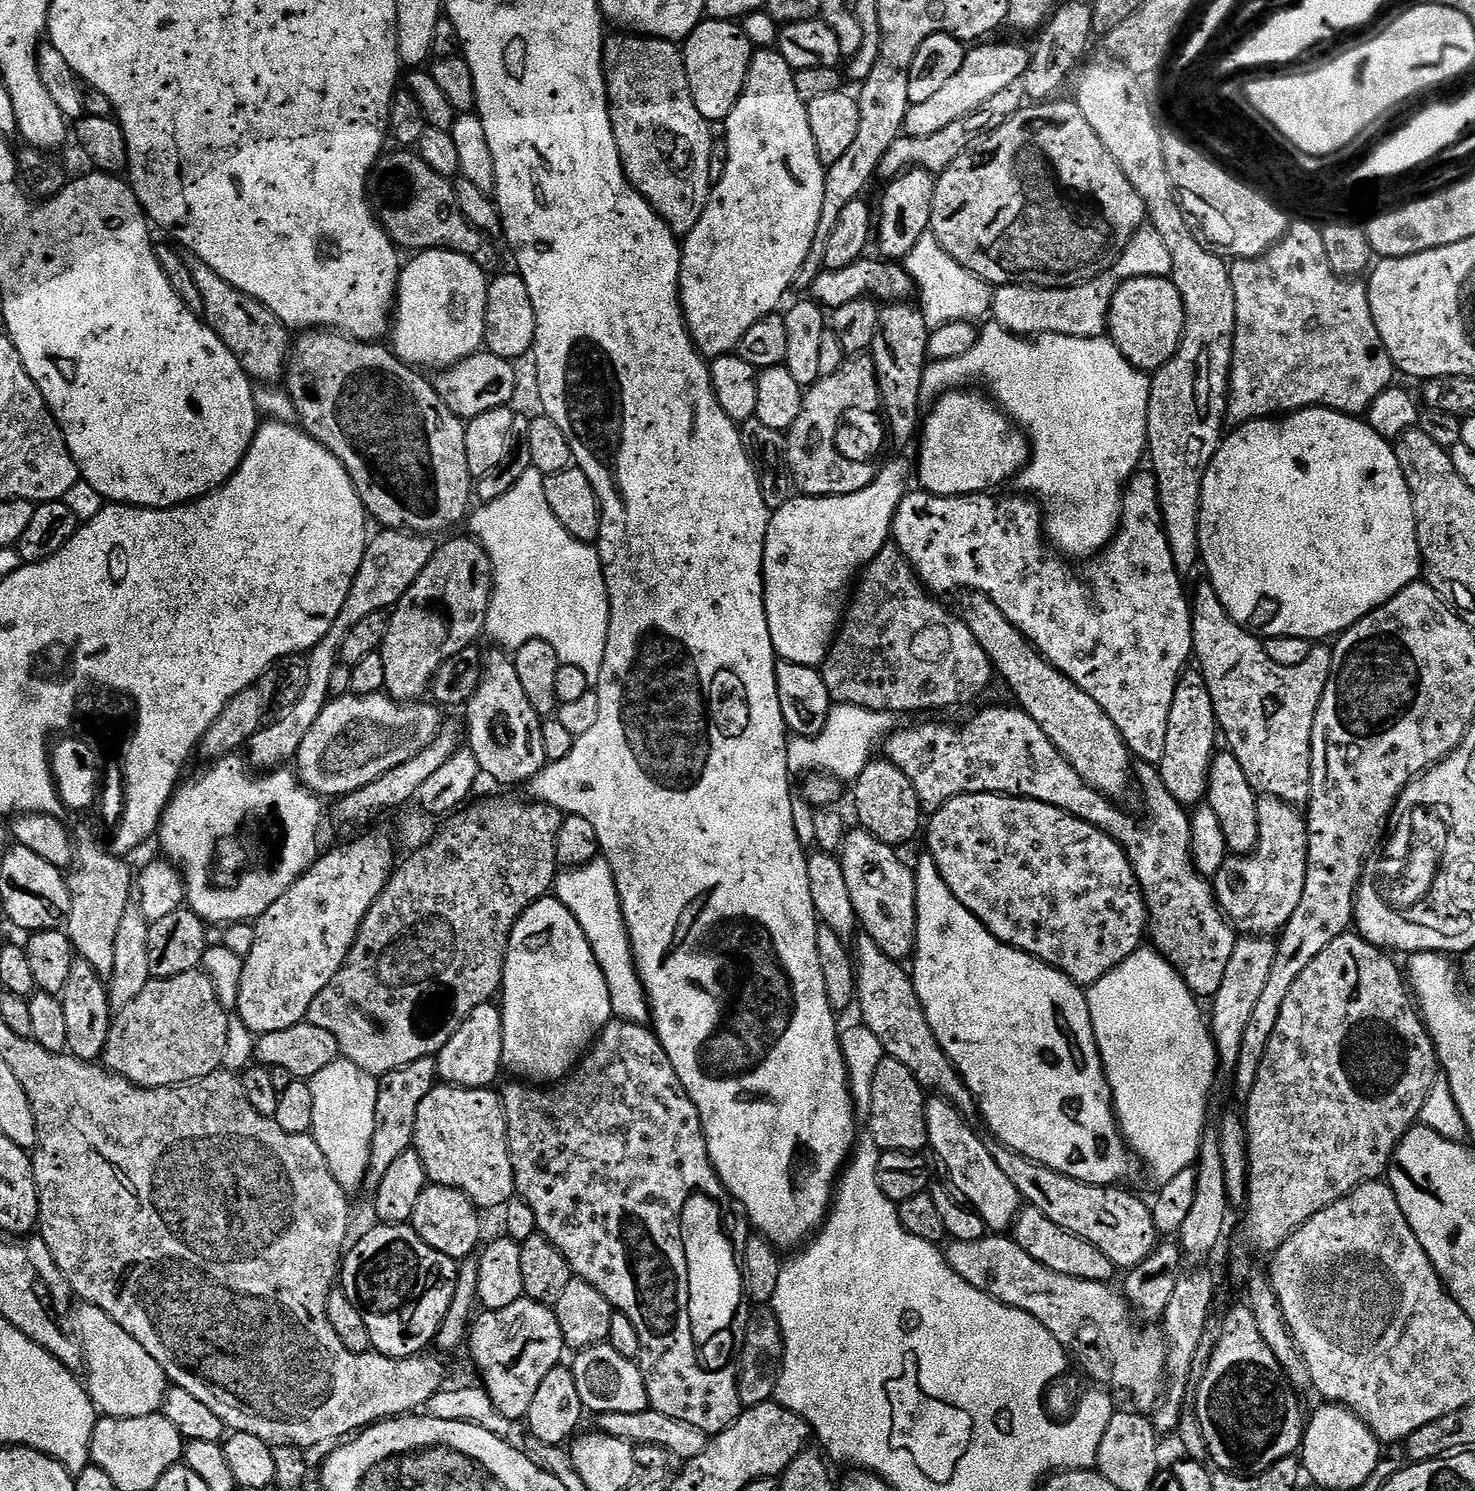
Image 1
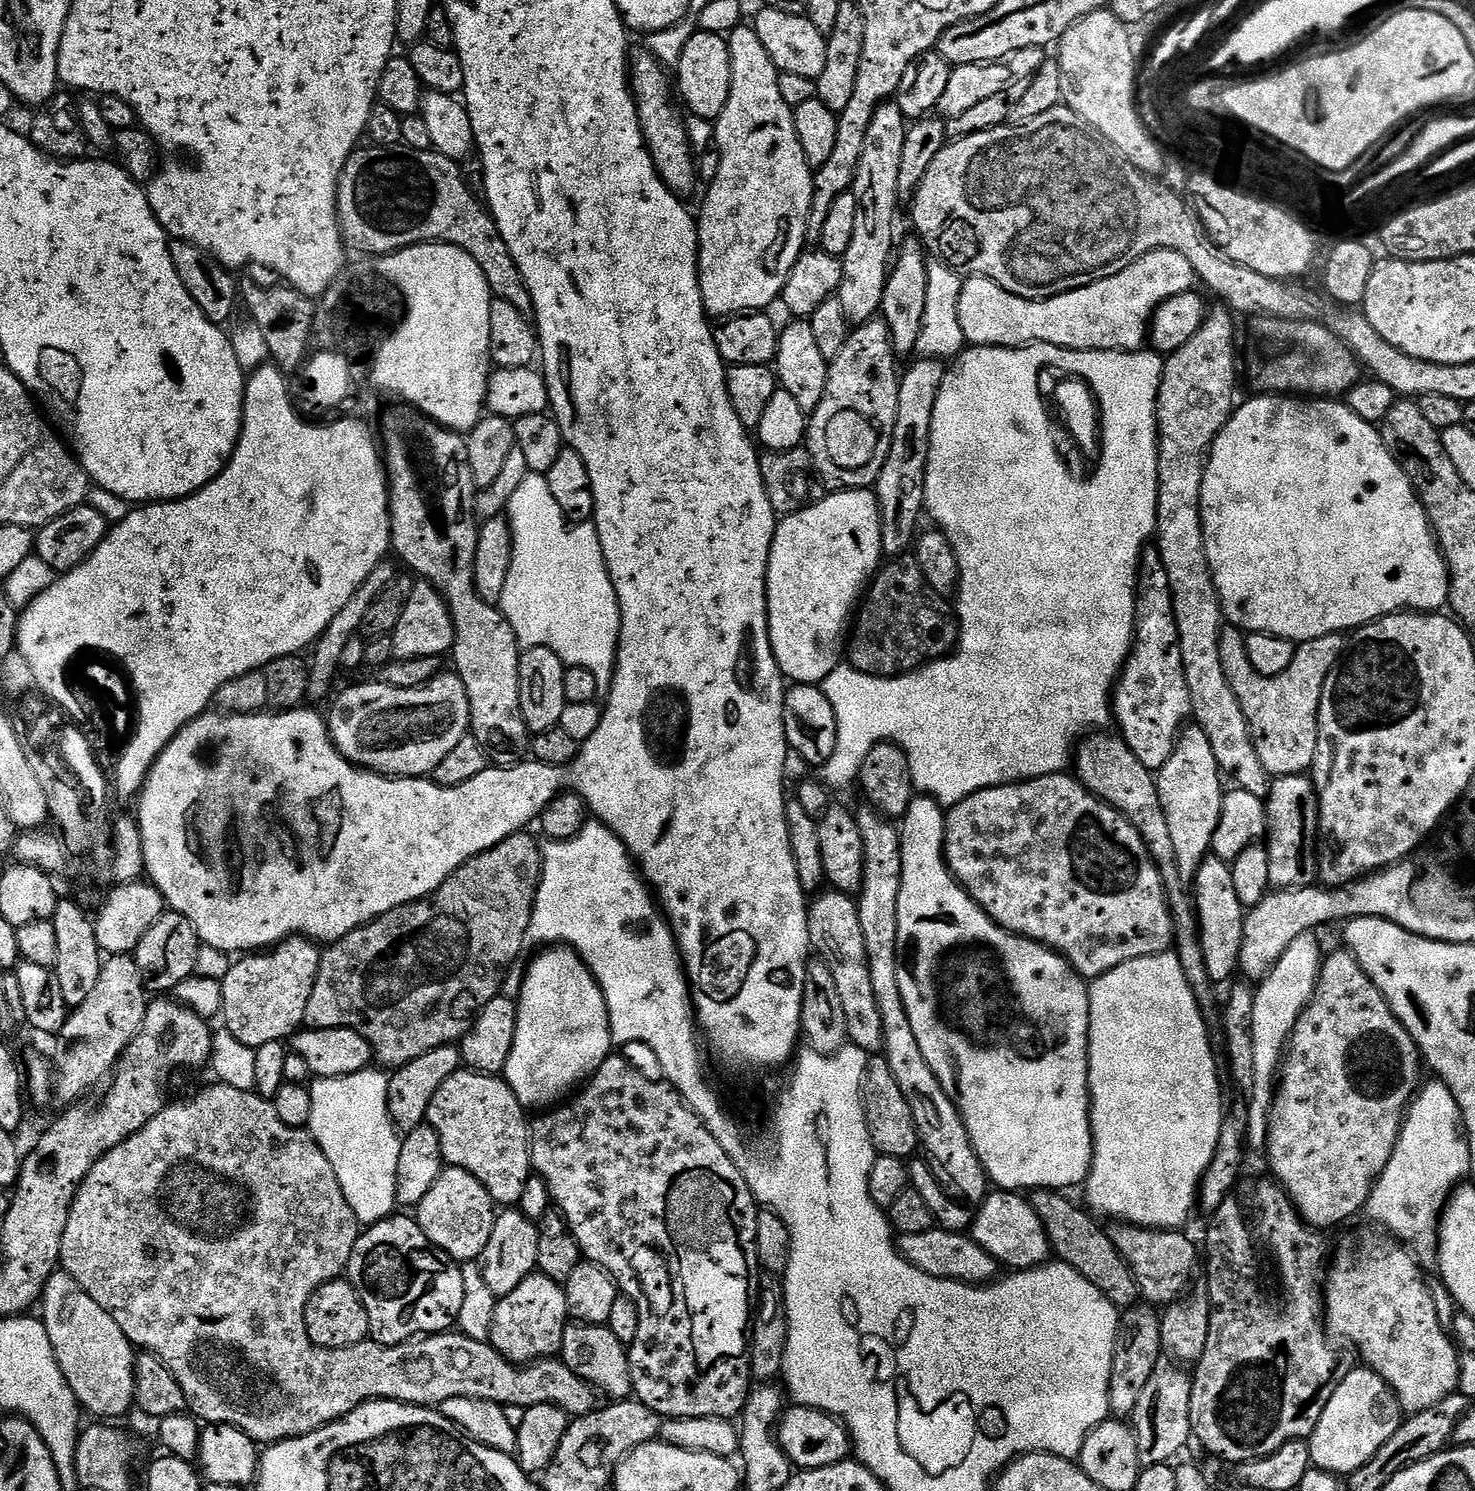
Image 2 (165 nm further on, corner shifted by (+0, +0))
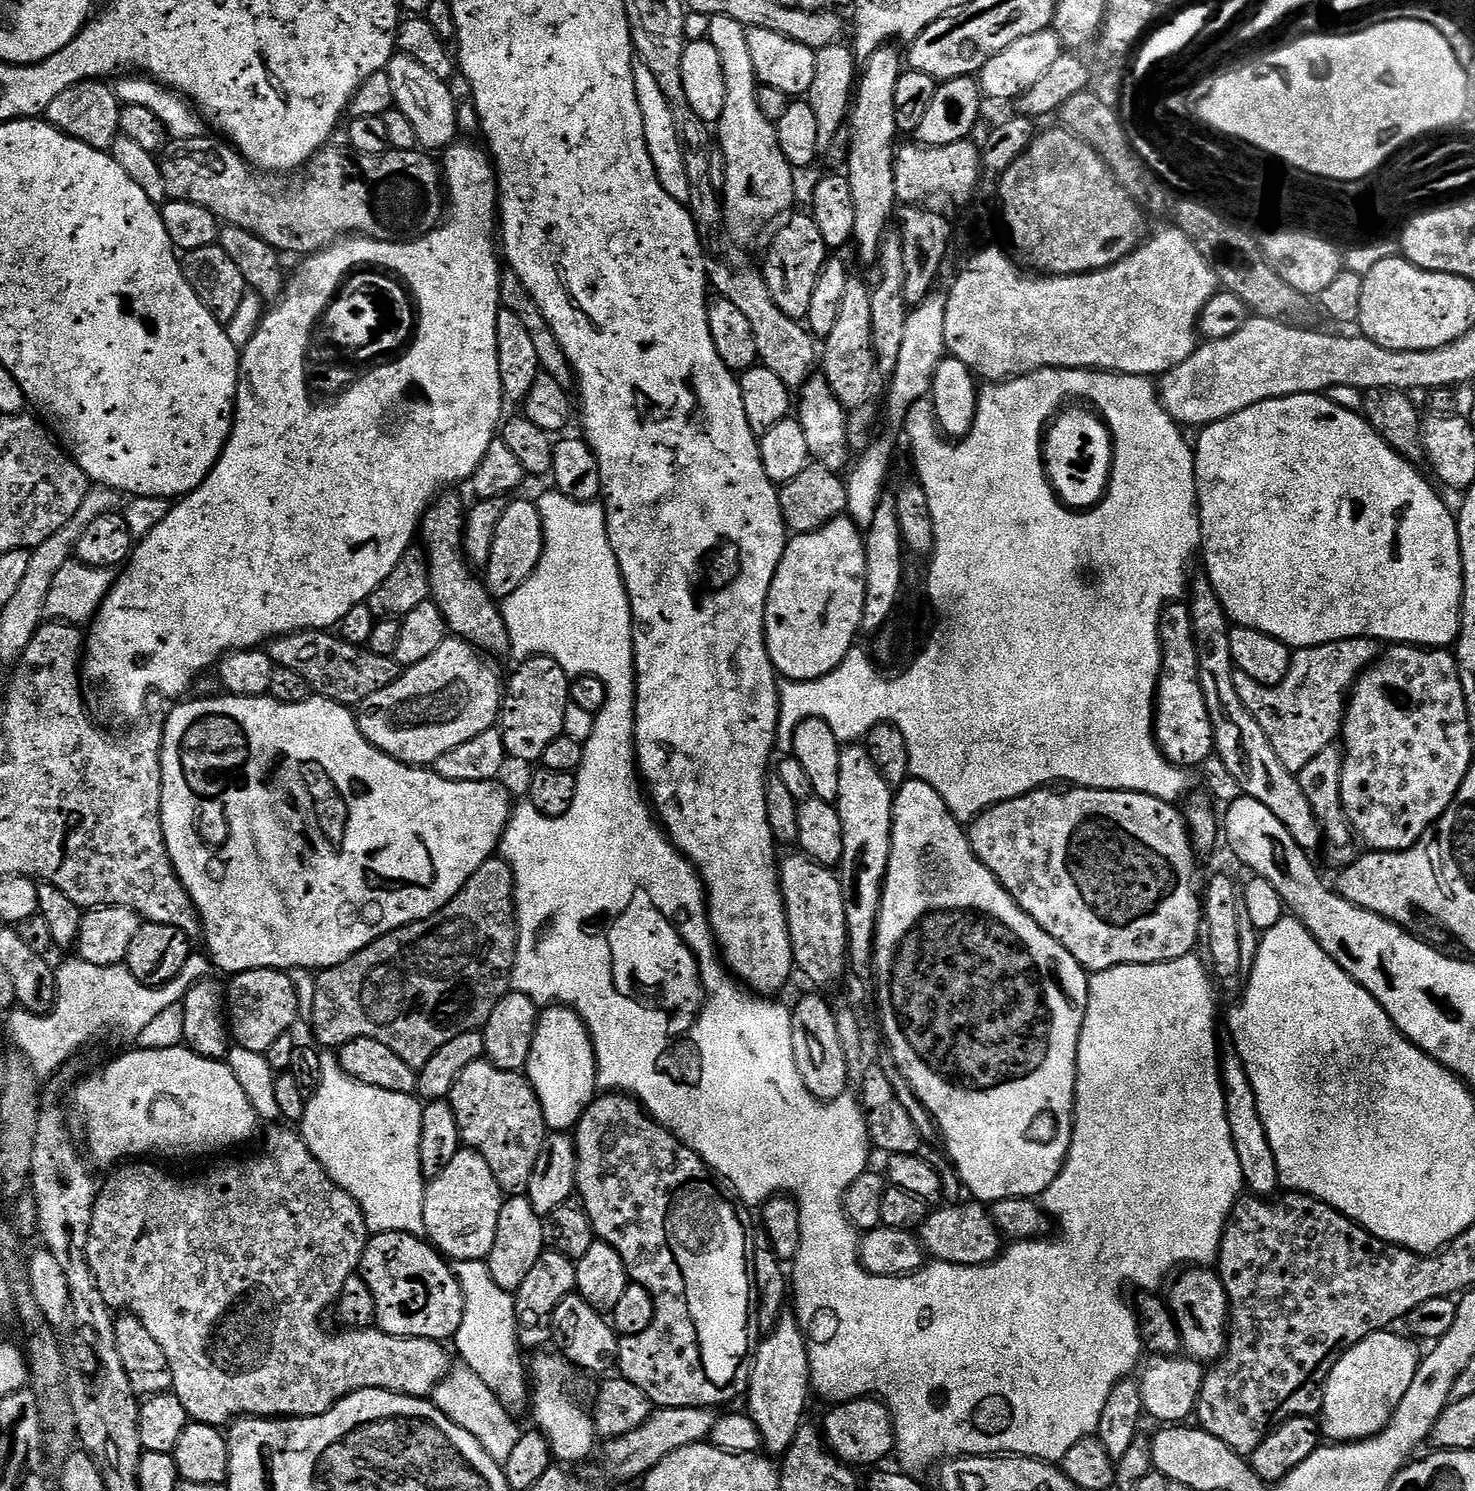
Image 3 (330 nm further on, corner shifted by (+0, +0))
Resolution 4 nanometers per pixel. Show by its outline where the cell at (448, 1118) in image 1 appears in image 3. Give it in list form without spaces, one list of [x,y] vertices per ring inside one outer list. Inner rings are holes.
[[[486,1058],[475,1060],[470,1062],[470,1066],[466,1066],[466,1070],[462,1070],[462,1074],[454,1082],[450,1103],[454,1110],[454,1118],[458,1118],[461,1141],[467,1147],[480,1152],[482,1158],[486,1158],[490,1170],[494,1170],[494,1178],[498,1178],[500,1191],[505,1197],[525,1195],[530,1174],[534,1174],[534,1162],[538,1162],[538,1150],[542,1150],[542,1142],[546,1135],[542,1106],[527,1075],[496,1068]]]

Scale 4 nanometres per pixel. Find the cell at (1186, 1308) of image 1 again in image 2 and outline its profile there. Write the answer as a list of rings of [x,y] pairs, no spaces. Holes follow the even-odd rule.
[[[1161,1362],[1150,1374],[1150,1382],[1142,1390],[1138,1397],[1138,1406],[1134,1406],[1130,1417],[1132,1433],[1138,1442],[1138,1458],[1143,1466],[1166,1464],[1175,1461],[1180,1451],[1187,1446],[1188,1440],[1193,1439],[1192,1423],[1190,1422],[1190,1394],[1192,1393],[1192,1376],[1181,1365],[1175,1362]]]

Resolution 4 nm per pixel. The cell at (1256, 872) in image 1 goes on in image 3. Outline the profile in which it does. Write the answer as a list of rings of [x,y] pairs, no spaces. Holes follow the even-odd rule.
[[[1333,746],[1322,750],[1307,766],[1302,766],[1298,774],[1302,792],[1312,807],[1312,813],[1316,815],[1322,833],[1322,853],[1328,859],[1328,864],[1333,870],[1339,870],[1353,864],[1357,856],[1361,855],[1362,848],[1353,832],[1350,822],[1346,818],[1346,810],[1342,806],[1342,762],[1344,761],[1343,751]]]

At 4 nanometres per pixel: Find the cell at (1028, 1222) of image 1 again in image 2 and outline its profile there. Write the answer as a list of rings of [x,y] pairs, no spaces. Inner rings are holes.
[[[992,1190],[984,1197],[984,1200],[975,1209],[970,1235],[986,1254],[990,1254],[996,1259],[997,1265],[1008,1267],[1008,1270],[1027,1270],[1029,1268],[1041,1268],[1043,1264],[1049,1263],[1053,1259],[1052,1243],[1050,1238],[1044,1233],[1044,1228],[1040,1220],[1032,1213],[1032,1205],[1027,1199],[1024,1200],[1019,1191],[1016,1190]]]

